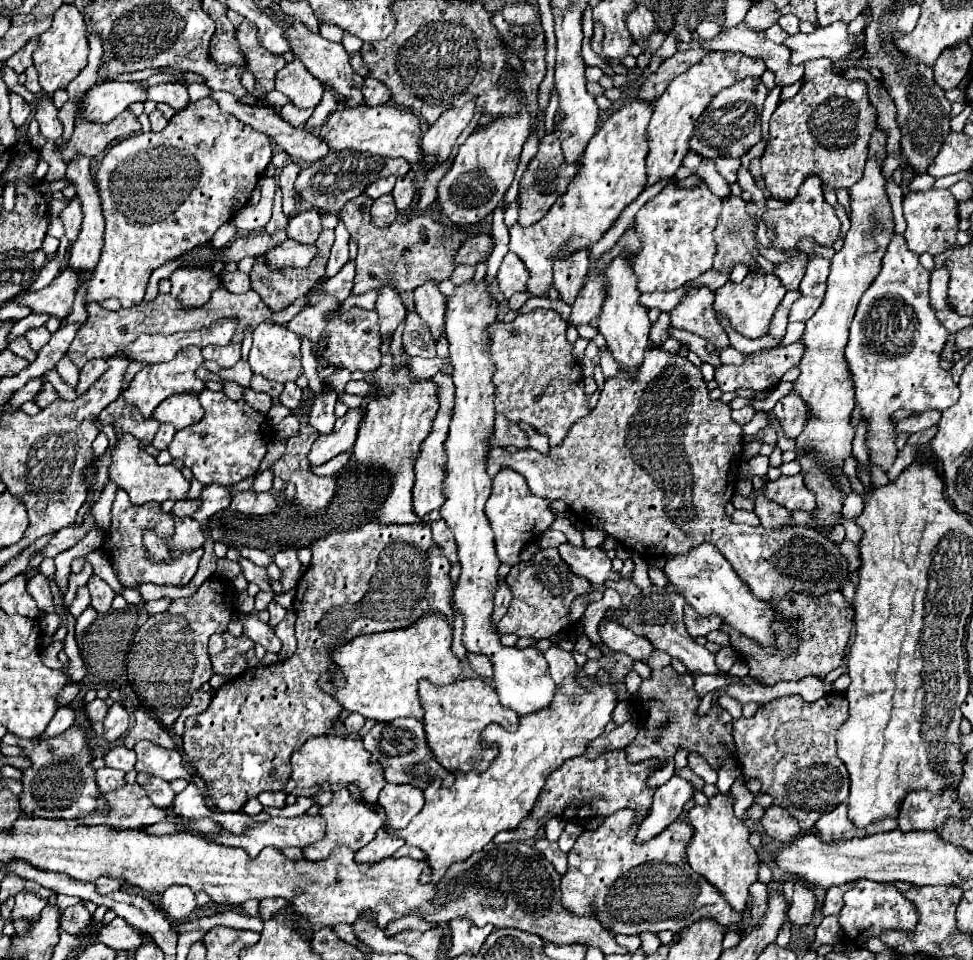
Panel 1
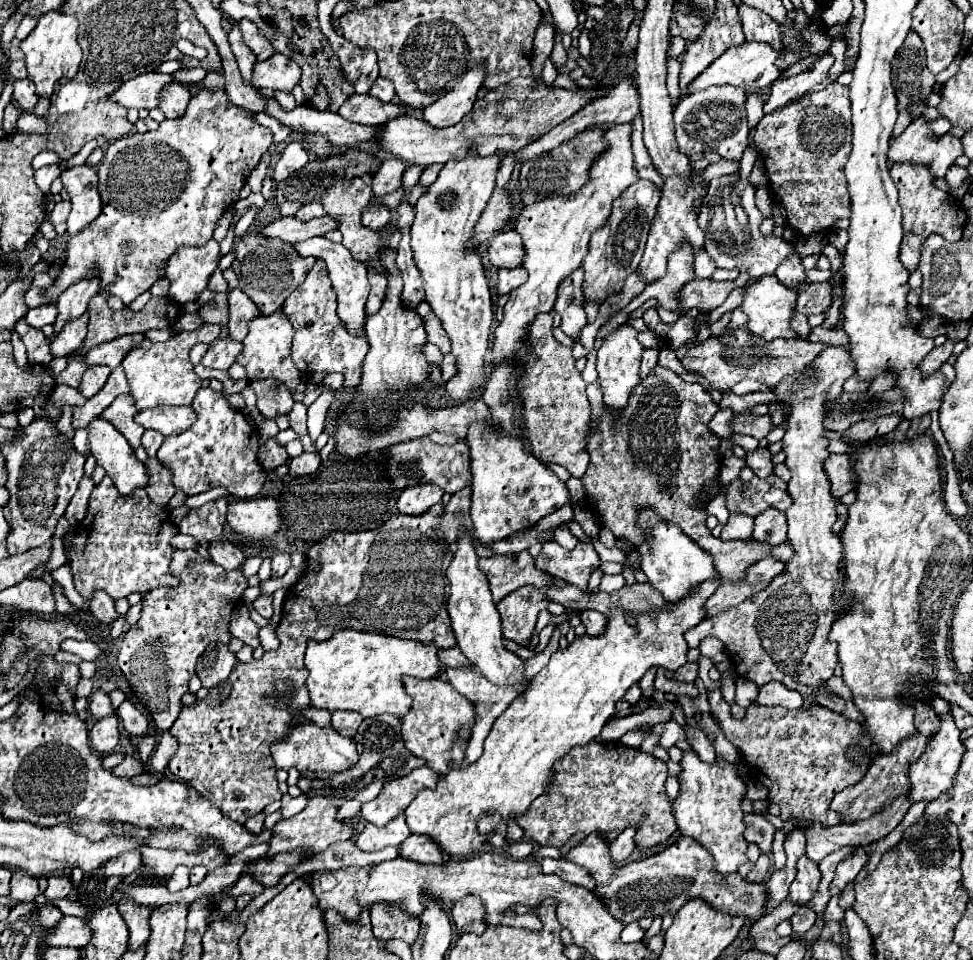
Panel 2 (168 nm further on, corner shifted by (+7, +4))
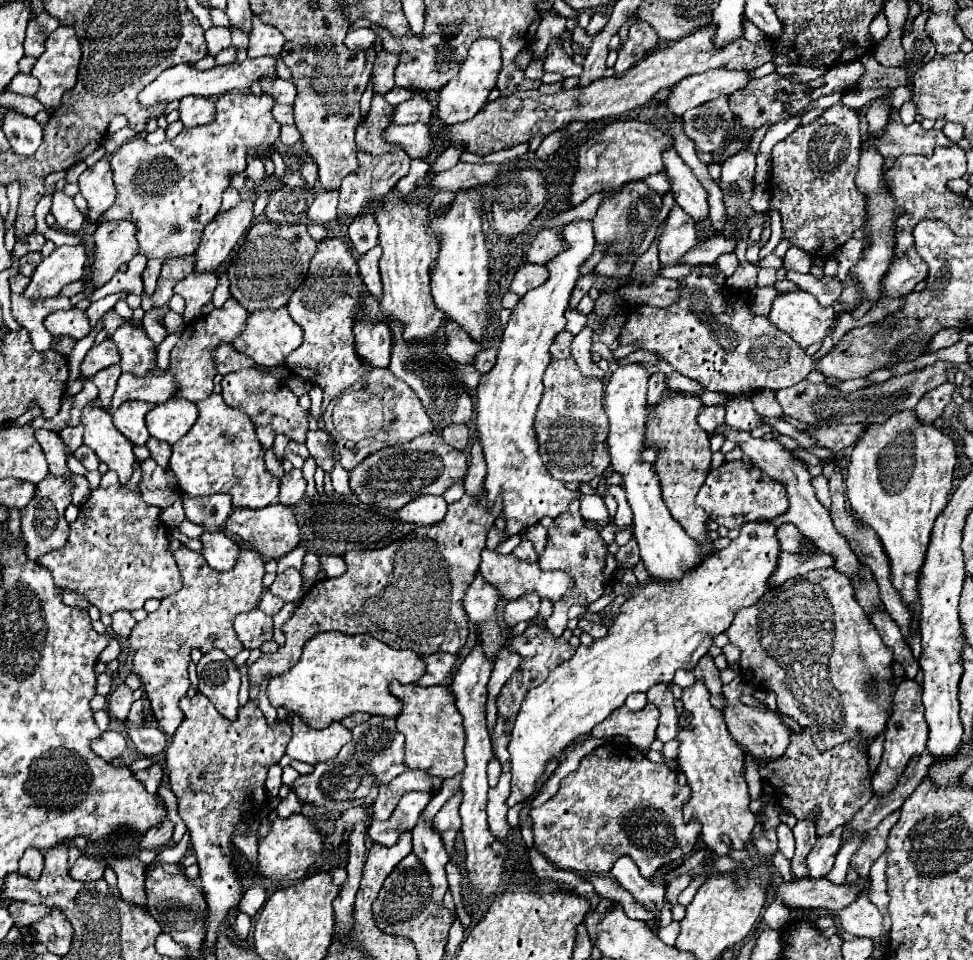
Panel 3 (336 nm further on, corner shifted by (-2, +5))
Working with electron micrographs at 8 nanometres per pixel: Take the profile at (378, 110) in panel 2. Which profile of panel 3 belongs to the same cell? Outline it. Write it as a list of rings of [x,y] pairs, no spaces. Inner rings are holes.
[[[414,95],[406,103],[400,103],[394,113],[394,123],[428,123],[432,117],[432,103],[426,97]]]

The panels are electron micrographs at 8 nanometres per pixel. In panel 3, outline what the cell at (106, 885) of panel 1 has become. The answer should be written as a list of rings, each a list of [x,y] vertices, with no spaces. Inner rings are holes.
[[[162,819],[160,825],[154,825],[148,829],[148,833],[144,835],[144,839],[140,841],[140,849],[160,849],[162,845],[166,847],[172,839],[172,831],[174,831],[174,823],[170,819]]]

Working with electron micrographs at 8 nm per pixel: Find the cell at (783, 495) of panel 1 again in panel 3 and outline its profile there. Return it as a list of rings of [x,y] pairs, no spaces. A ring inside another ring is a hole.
[[[742,461],[724,463],[718,469],[712,469],[696,495],[696,503],[710,515],[710,519],[728,529],[740,527],[748,521],[774,519],[788,509],[786,487],[780,481],[762,475],[756,465],[746,467]]]

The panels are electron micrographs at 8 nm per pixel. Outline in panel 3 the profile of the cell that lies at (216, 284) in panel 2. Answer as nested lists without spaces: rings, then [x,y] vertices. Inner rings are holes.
[[[190,273],[182,281],[174,285],[174,293],[182,295],[186,301],[184,321],[192,323],[192,319],[200,317],[200,309],[204,303],[212,299],[212,293],[216,289],[216,275],[214,273]]]

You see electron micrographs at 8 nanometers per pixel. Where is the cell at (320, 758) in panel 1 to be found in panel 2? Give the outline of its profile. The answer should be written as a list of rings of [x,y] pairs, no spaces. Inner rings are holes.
[[[297,724],[291,730],[291,736],[287,740],[271,746],[271,756],[273,756],[273,762],[277,768],[283,768],[283,770],[297,768],[299,774],[303,774],[303,772],[313,772],[313,774],[345,772],[345,770],[353,768],[355,762],[359,760],[353,738],[345,738],[339,732],[335,732],[333,728],[319,728],[315,724]]]

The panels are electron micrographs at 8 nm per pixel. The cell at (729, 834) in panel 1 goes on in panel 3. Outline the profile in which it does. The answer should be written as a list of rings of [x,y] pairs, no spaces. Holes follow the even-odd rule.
[[[696,681],[692,687],[682,691],[682,715],[678,717],[678,735],[676,741],[680,743],[678,747],[678,765],[680,771],[688,777],[688,785],[690,785],[690,801],[684,805],[684,817],[690,819],[692,815],[696,819],[700,819],[702,823],[702,839],[708,845],[710,851],[714,851],[716,855],[726,855],[732,849],[744,849],[752,829],[756,825],[756,815],[748,811],[750,805],[750,795],[748,795],[748,785],[744,781],[742,775],[742,767],[744,763],[740,763],[740,751],[736,751],[736,743],[732,743],[732,739],[728,739],[728,729],[724,727],[724,715],[720,709],[714,709],[710,703],[710,691],[706,689],[704,681]]]

